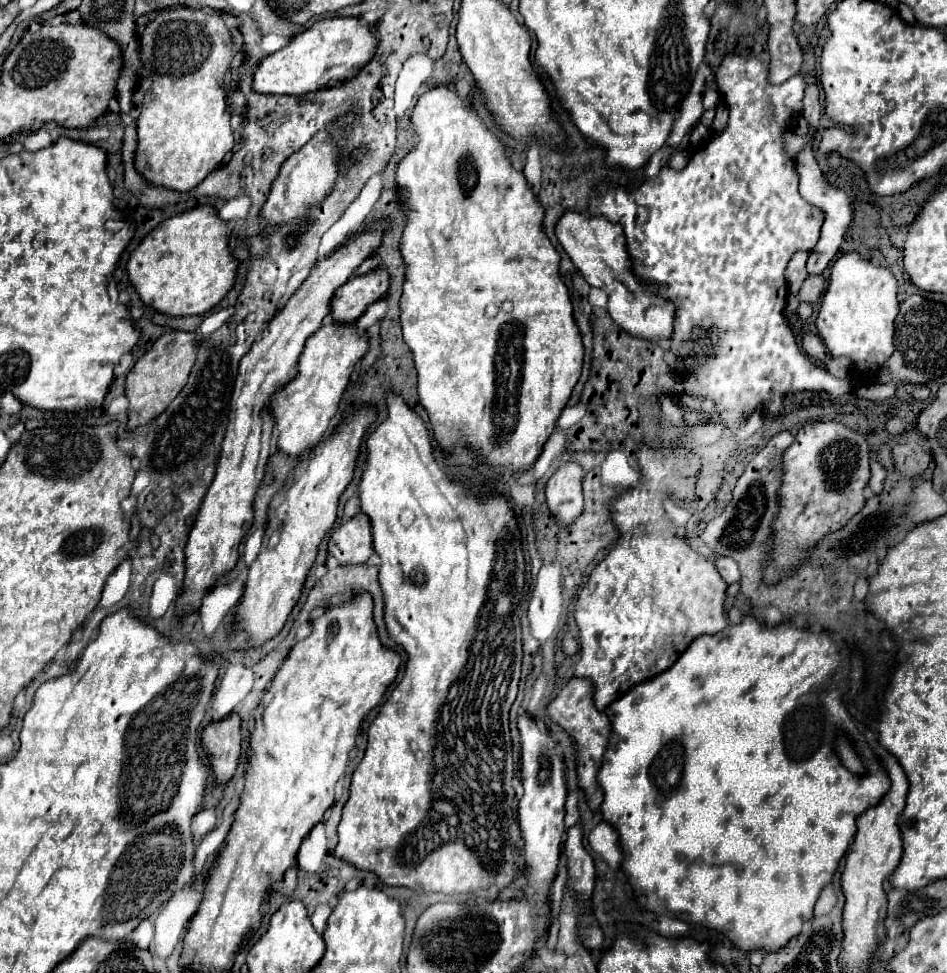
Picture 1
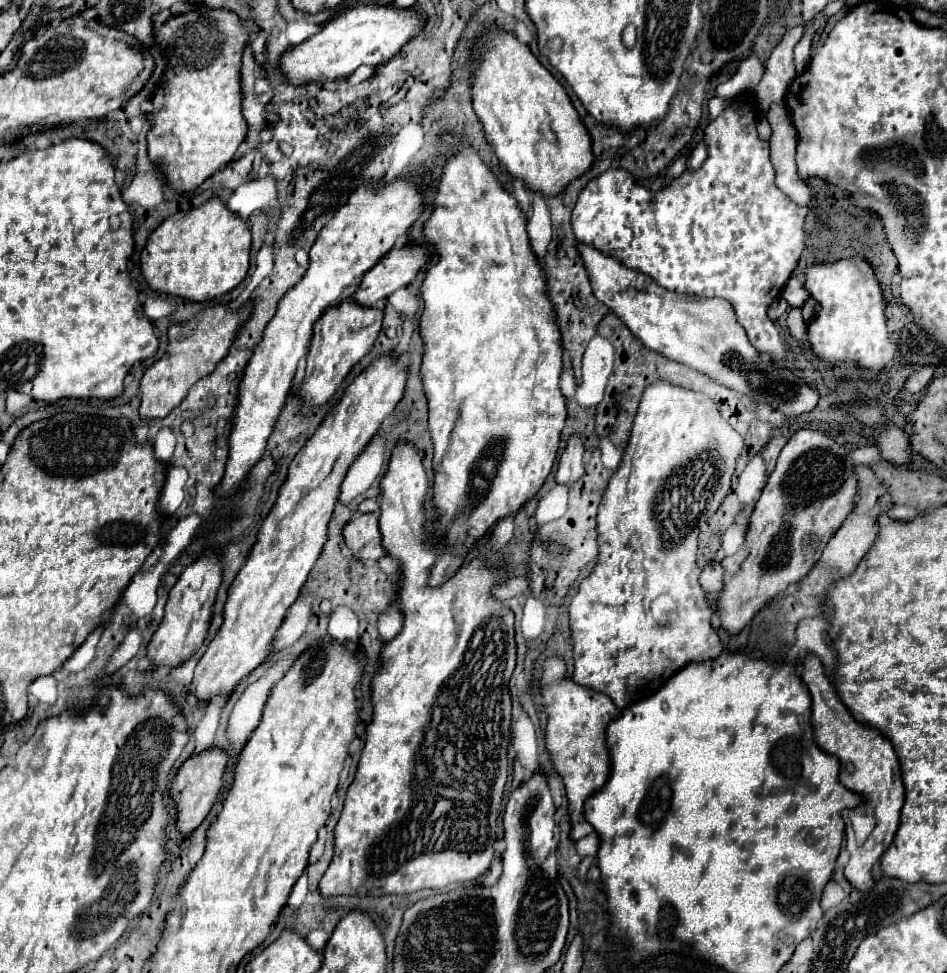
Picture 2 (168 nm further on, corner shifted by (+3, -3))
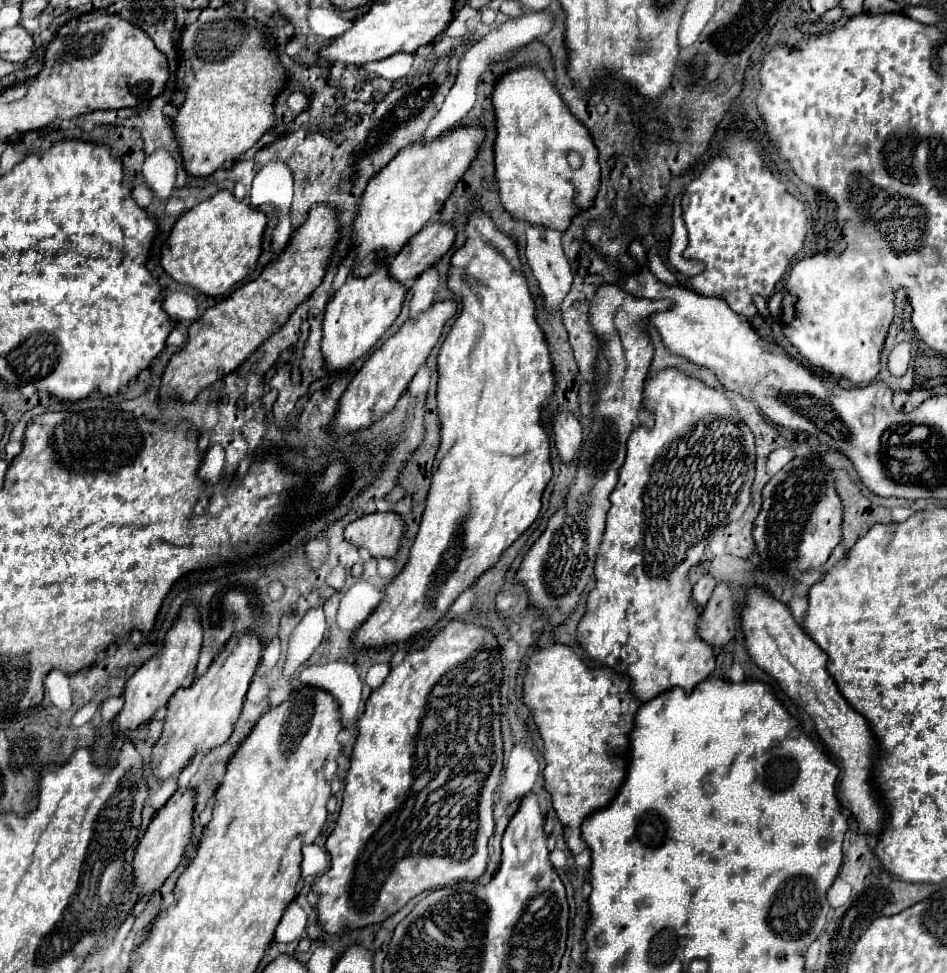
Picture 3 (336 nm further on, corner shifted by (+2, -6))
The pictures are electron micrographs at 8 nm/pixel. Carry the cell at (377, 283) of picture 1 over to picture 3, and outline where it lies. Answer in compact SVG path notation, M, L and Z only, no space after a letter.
M441 219L429 223L421 233L413 235L407 245L393 257L391 277L399 283L411 285L425 269L437 263L453 245L455 227Z

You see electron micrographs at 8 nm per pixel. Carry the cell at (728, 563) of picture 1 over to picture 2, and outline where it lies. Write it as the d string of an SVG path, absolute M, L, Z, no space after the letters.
M720 562L706 564L702 574L700 574L700 584L708 594L718 594L724 588L722 576L724 576L724 568L722 568Z

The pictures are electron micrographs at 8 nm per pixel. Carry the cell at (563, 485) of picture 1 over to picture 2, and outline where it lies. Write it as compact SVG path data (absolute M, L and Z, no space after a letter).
M572 436L568 440L566 450L560 456L560 464L558 464L558 472L556 472L556 482L558 484L566 484L568 488L572 488L584 474L584 446L580 442L578 436Z

